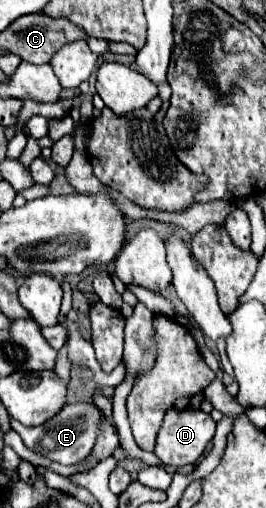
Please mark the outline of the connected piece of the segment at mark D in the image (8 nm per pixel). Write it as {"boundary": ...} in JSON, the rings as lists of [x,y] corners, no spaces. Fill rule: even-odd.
{"boundary":[[[171,408],[165,414],[163,426],[157,434],[155,454],[161,458],[163,464],[175,464],[175,466],[195,464],[201,458],[205,446],[211,442],[213,434],[215,434],[215,422],[213,422],[211,414],[205,414],[203,410],[197,410],[197,408],[187,408],[187,410]]]}

